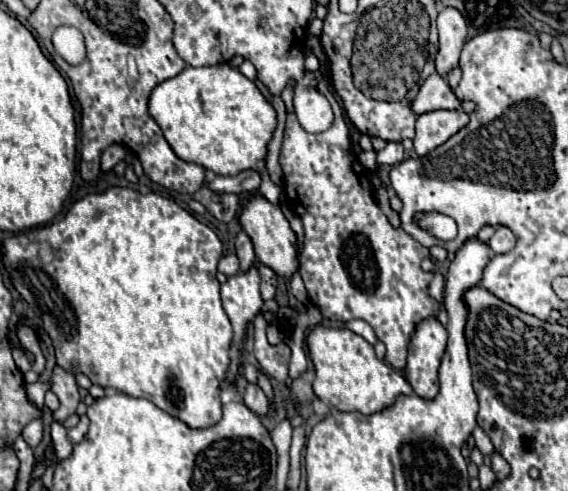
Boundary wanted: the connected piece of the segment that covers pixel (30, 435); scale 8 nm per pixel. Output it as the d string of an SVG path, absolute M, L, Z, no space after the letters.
M42 418L37 419L37 421L31 421L27 427L23 429L23 439L35 447L37 445L37 437L39 437L39 427L41 427Z

